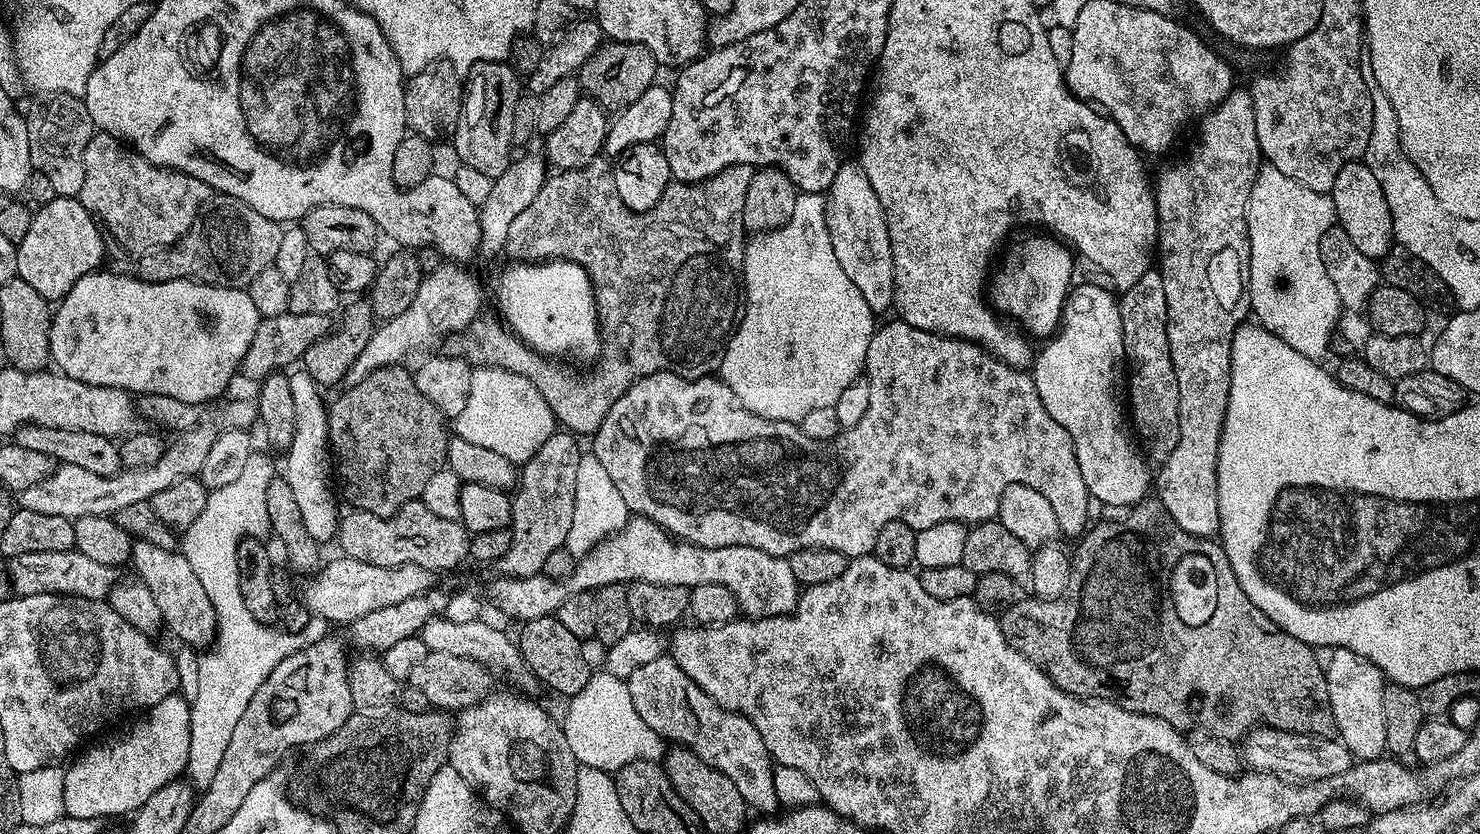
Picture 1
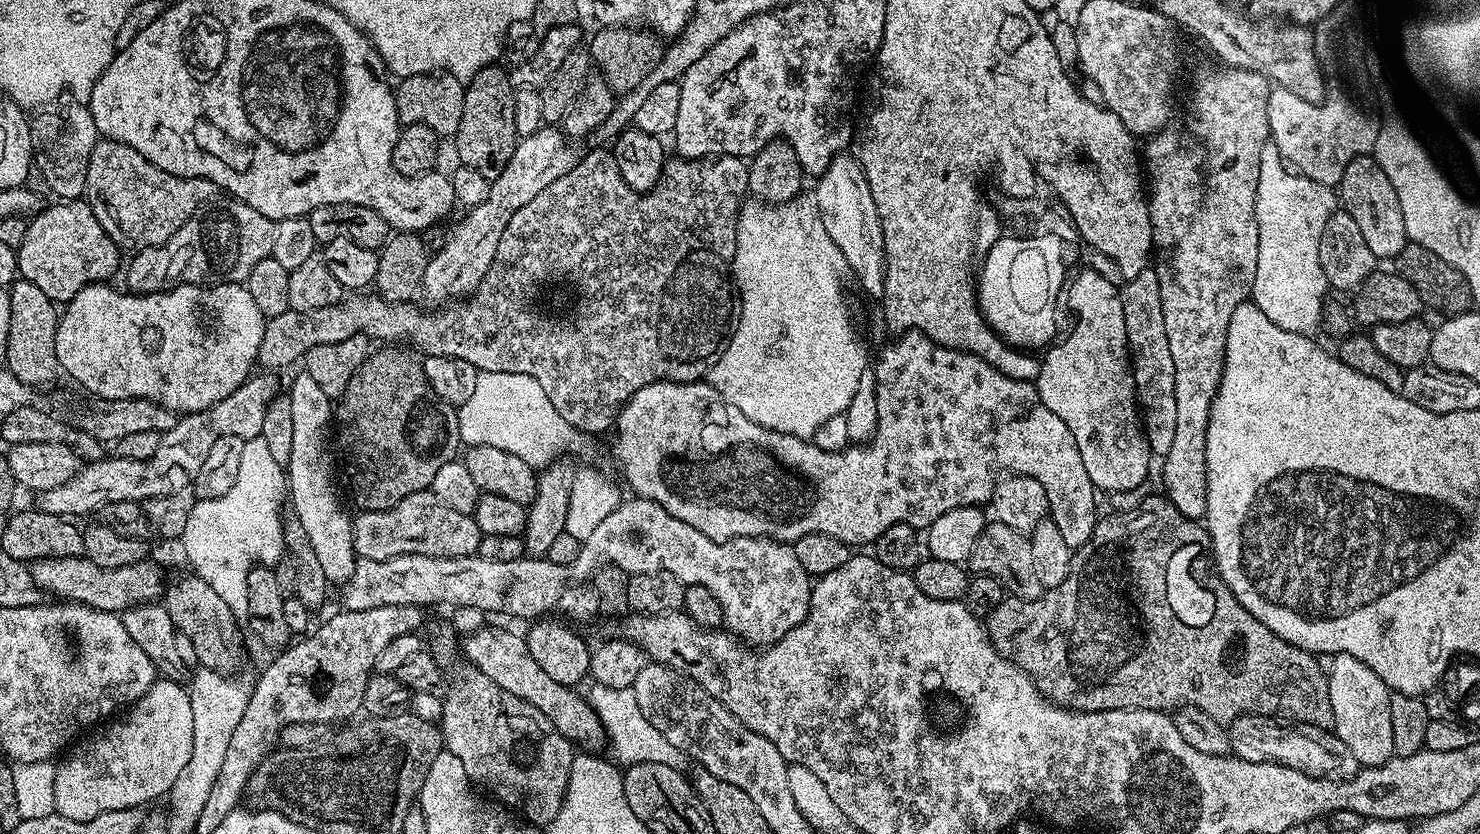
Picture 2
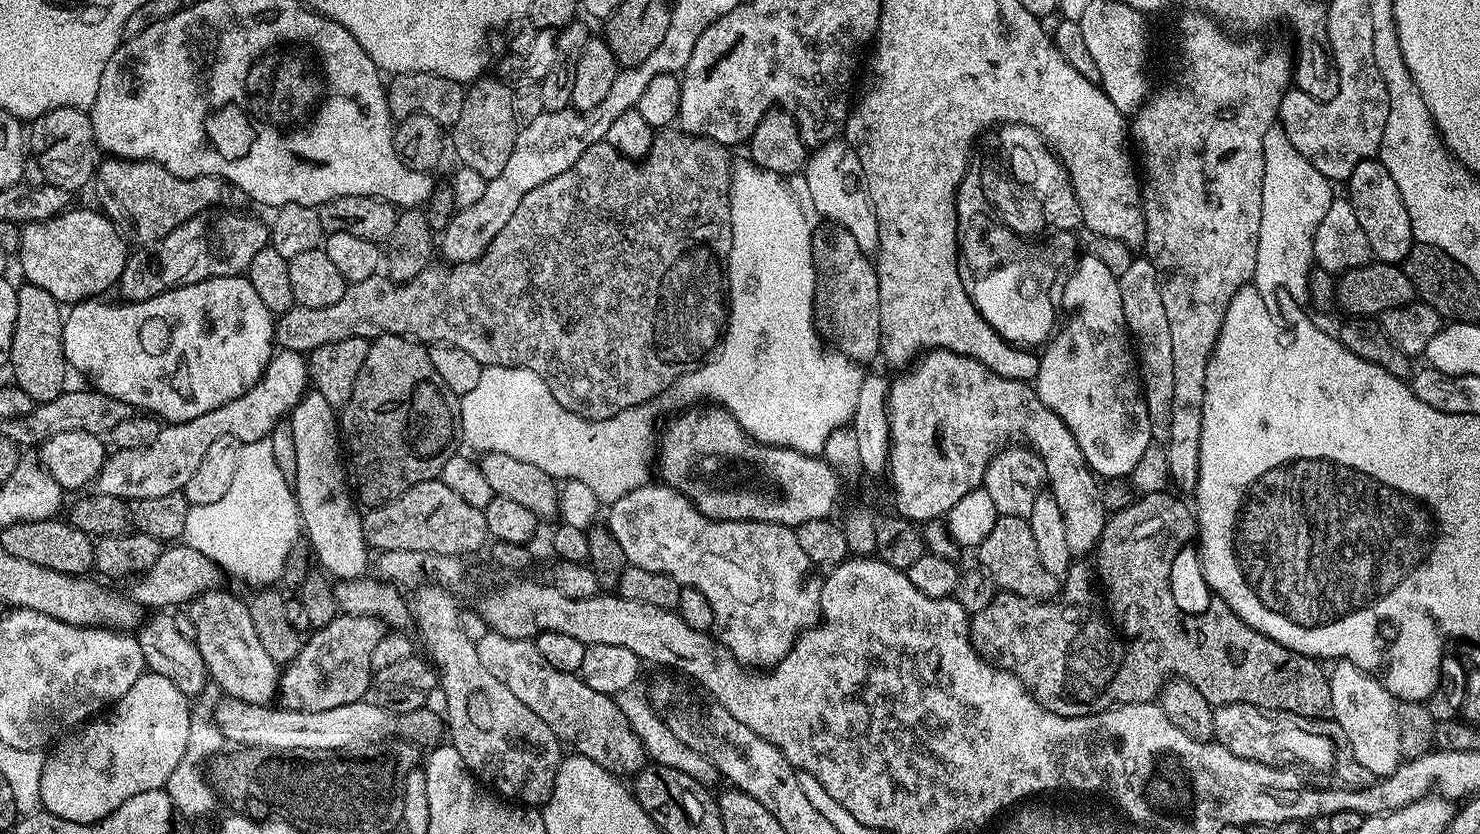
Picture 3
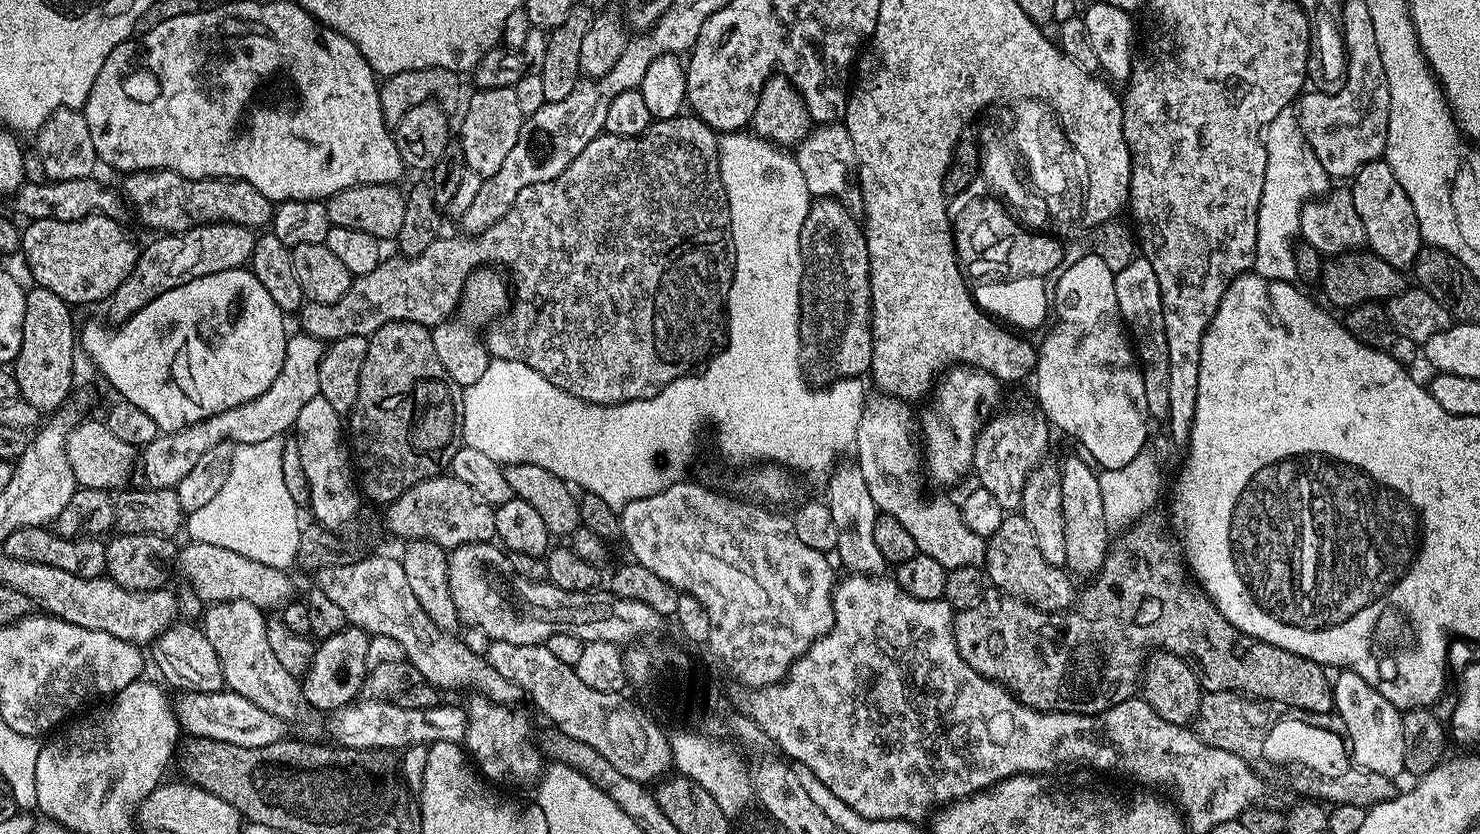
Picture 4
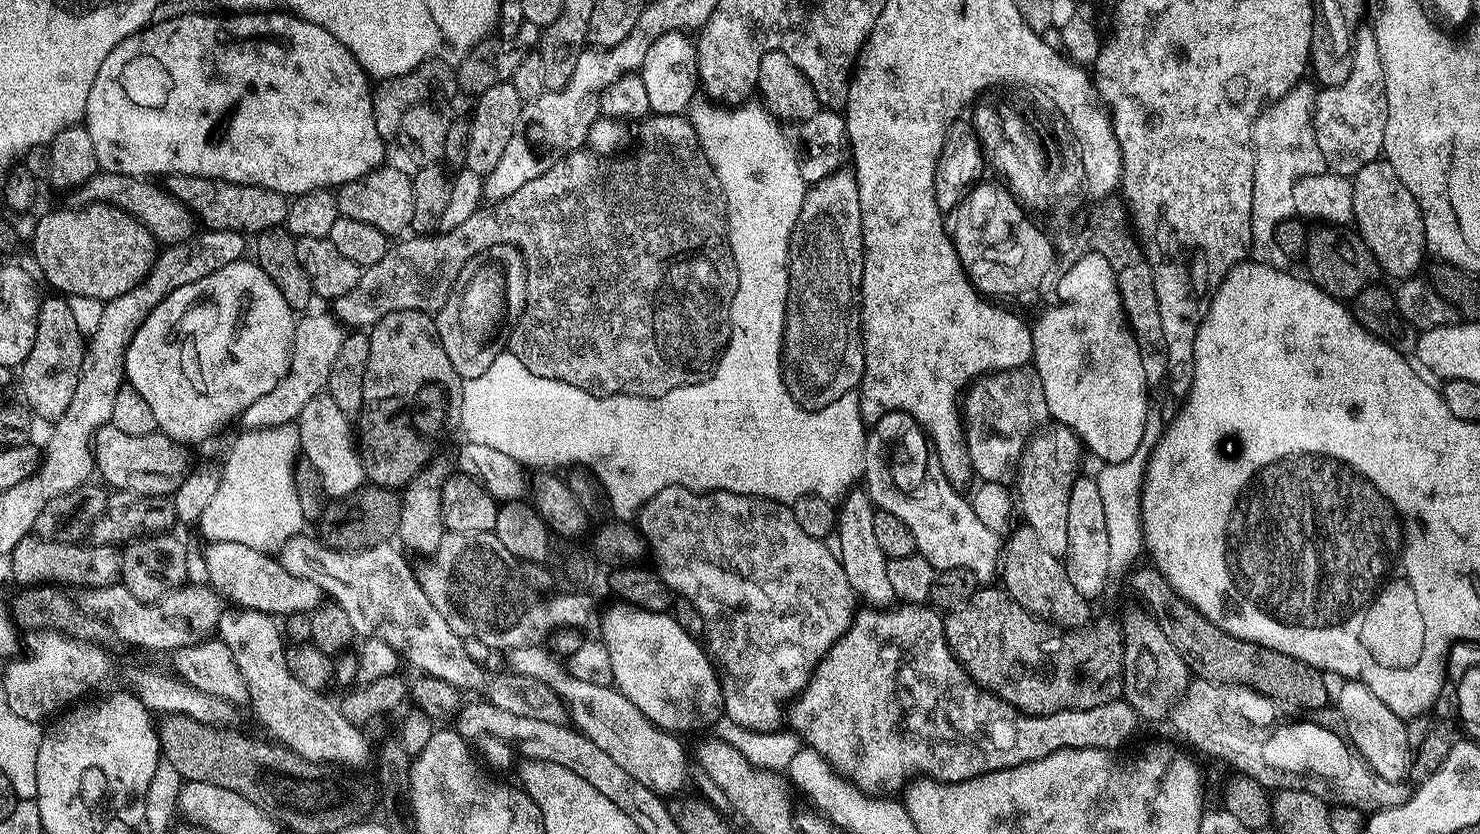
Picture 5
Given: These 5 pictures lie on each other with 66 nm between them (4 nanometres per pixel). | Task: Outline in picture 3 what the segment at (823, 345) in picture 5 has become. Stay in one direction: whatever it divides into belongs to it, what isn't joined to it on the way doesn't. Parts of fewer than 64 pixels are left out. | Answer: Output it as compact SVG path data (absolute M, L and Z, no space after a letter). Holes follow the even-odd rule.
M833 227L831 231L814 244L818 320L823 331L832 335L831 343L838 351L864 366L867 360L880 356L878 278L873 263L858 242L842 228Z

